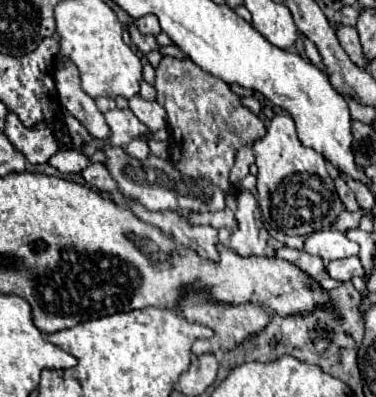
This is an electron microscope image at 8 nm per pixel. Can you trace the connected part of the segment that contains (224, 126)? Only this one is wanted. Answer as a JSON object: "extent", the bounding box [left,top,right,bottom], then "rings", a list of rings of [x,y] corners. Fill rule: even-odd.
{"extent":[155,57,267,229],"rings":[[[163,57],[155,69],[157,103],[169,115],[171,127],[171,161],[173,165],[189,177],[209,179],[213,185],[227,193],[227,207],[217,213],[189,213],[187,219],[193,225],[211,225],[215,229],[235,229],[235,195],[229,193],[229,171],[235,163],[237,151],[241,147],[251,147],[259,137],[265,137],[267,129],[263,121],[245,109],[239,97],[229,89],[229,85],[203,69],[199,69],[191,59],[177,61],[173,57]]]}

